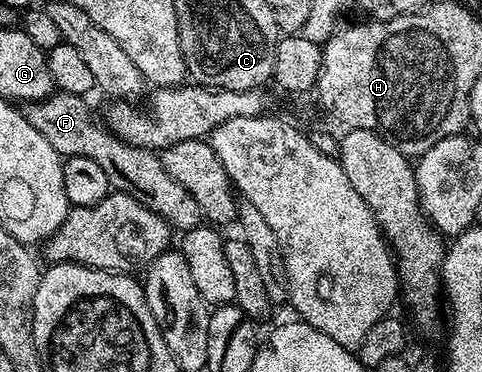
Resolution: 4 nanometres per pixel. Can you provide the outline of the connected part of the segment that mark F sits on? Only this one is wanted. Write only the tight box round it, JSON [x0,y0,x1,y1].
[21,92,204,232]

